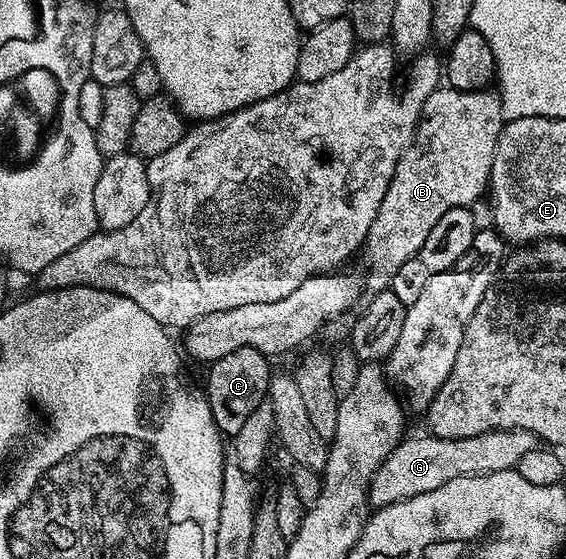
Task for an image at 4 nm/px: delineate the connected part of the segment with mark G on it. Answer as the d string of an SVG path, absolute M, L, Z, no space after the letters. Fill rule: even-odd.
M496 429L493 433L483 433L466 439L423 436L409 436L401 441L396 450L384 460L382 467L378 467L371 485L368 486L369 506L398 503L402 499L434 491L434 487L442 487L442 483L450 483L450 479L470 477L474 473L515 469L518 459L522 459L526 451L535 449L538 445L535 433L527 433L521 429Z

